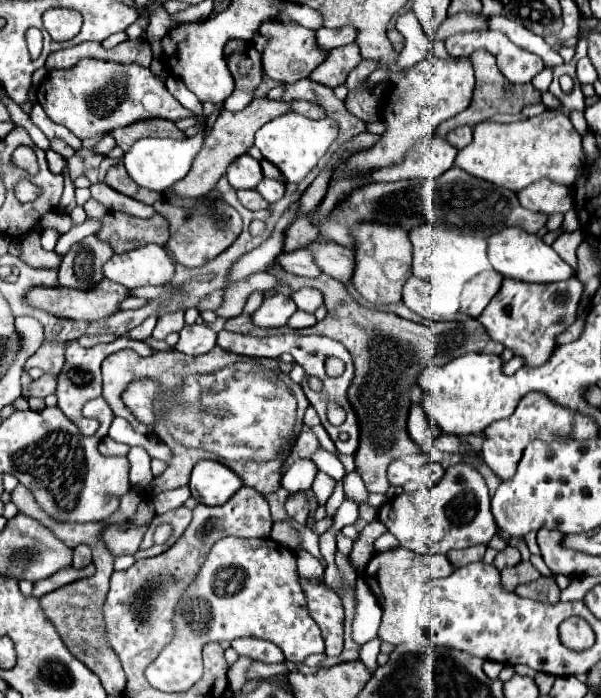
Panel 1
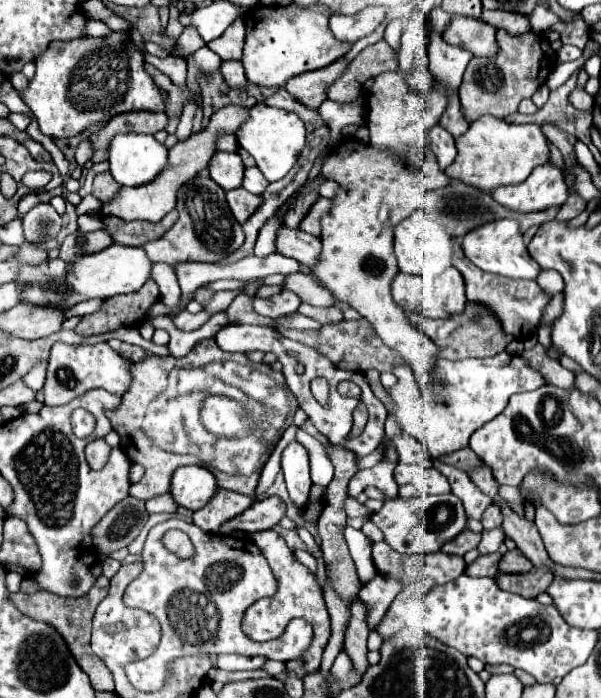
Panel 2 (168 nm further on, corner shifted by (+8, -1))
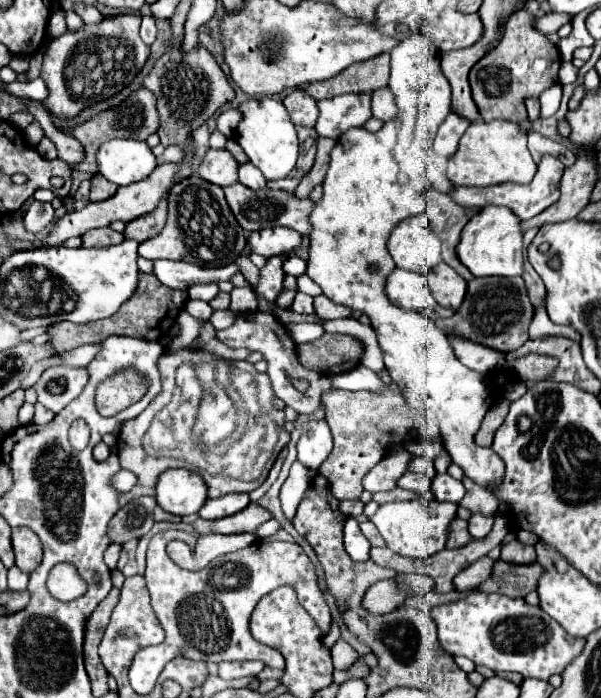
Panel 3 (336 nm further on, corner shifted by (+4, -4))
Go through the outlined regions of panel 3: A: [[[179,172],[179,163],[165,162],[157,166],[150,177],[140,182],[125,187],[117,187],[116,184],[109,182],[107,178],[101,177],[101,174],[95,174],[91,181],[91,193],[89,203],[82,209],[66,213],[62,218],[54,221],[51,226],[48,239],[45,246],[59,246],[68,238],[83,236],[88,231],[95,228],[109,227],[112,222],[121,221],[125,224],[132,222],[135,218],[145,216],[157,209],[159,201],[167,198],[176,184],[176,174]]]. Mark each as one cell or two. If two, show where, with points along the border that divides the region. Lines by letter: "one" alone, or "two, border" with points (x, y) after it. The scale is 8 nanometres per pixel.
A: two, border (118, 187), (113, 195), (102, 200), (90, 201)

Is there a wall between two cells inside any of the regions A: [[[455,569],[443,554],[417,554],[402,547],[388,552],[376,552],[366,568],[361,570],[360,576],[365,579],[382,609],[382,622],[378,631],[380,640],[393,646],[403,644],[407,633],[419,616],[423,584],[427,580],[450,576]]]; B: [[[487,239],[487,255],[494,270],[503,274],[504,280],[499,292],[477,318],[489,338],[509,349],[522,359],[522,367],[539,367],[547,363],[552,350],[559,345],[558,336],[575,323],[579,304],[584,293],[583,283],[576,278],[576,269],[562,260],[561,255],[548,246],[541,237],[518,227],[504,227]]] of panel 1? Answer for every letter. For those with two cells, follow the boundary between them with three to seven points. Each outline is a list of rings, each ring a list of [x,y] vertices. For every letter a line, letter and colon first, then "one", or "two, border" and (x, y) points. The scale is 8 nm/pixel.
A: one
B: two, border (575, 277), (550, 281), (545, 284), (504, 278)

